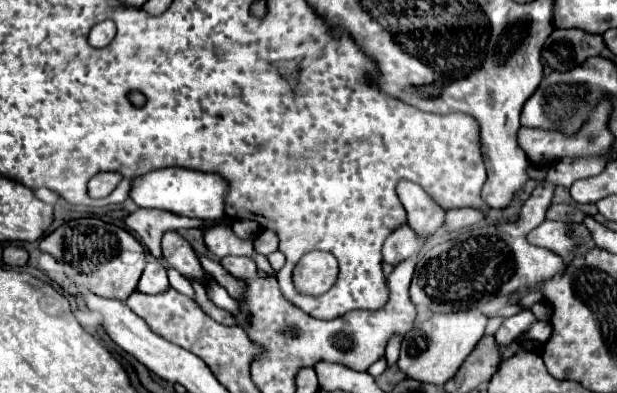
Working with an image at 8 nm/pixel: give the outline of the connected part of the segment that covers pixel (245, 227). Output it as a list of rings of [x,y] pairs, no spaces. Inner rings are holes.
[[[235,221],[233,223],[233,233],[237,235],[237,237],[241,237],[241,239],[253,239],[253,237],[257,237],[257,233],[259,233],[259,225],[257,223],[253,223],[253,221]]]

